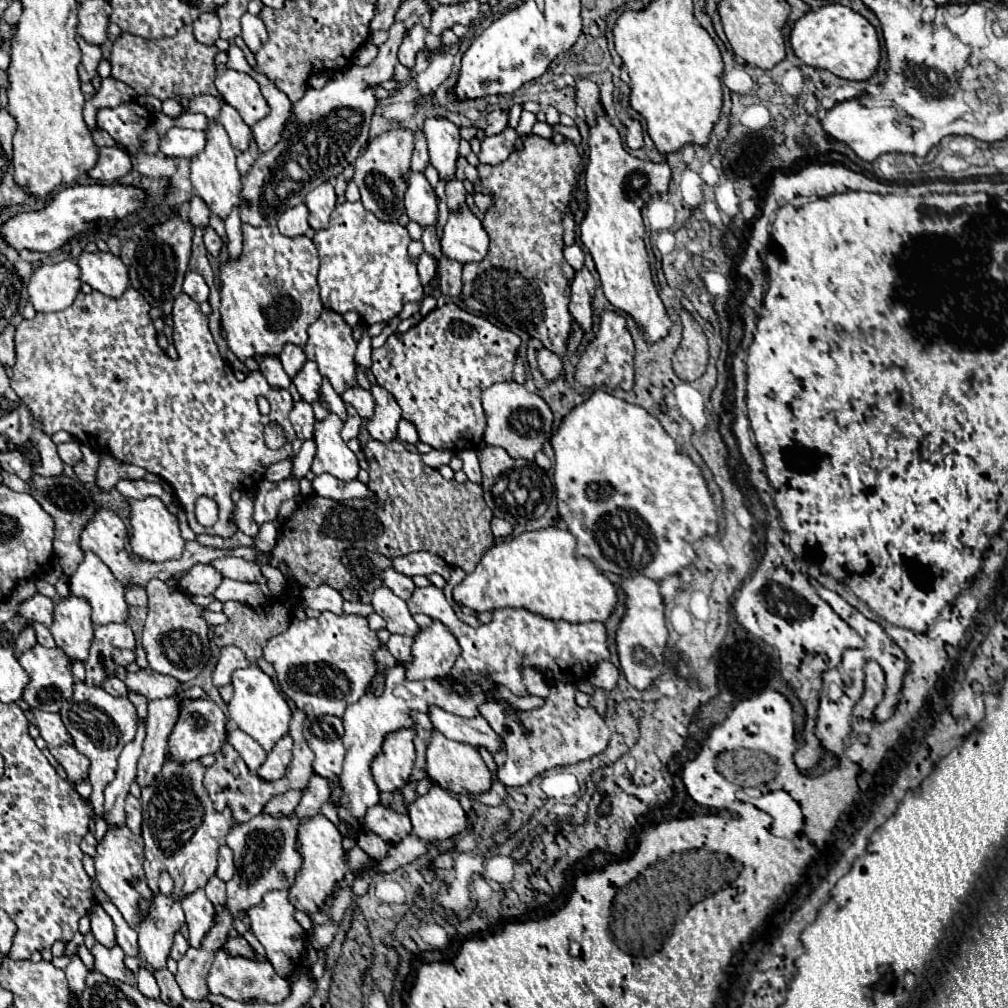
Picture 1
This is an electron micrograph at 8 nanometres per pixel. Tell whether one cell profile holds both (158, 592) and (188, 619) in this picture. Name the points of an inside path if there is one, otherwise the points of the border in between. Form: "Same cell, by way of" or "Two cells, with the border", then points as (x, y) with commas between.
Same cell, by way of (187, 619)

